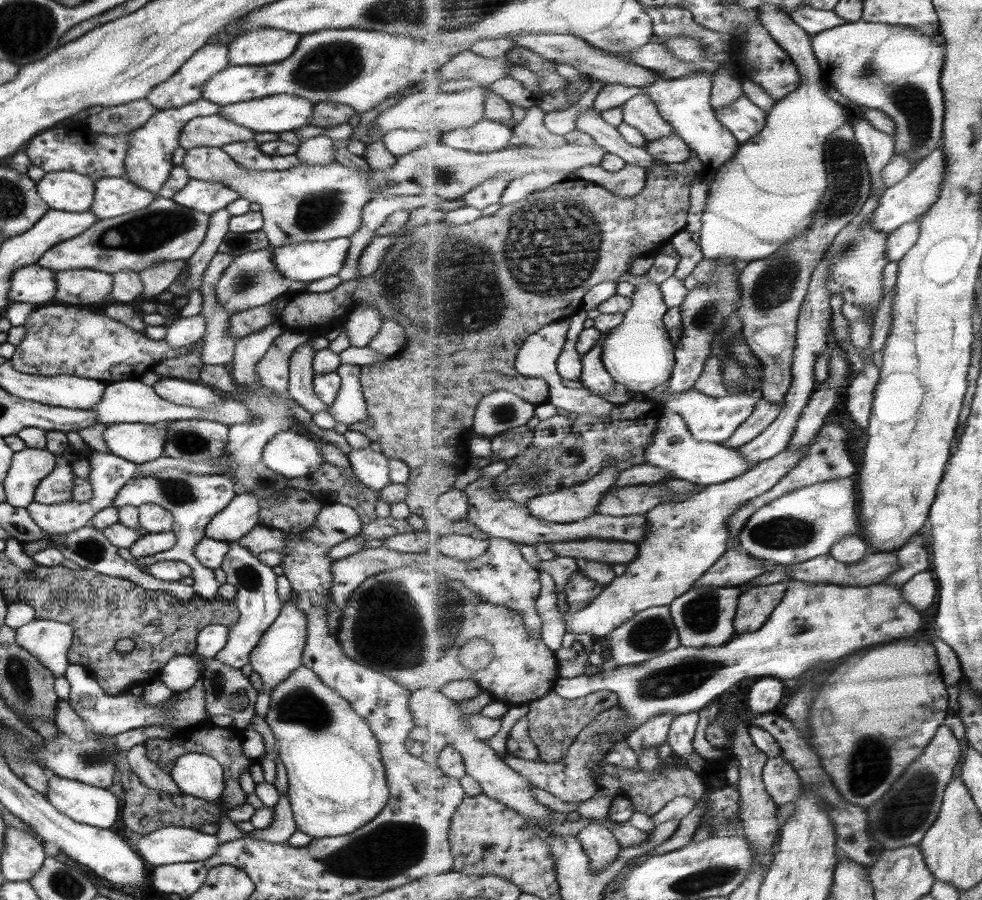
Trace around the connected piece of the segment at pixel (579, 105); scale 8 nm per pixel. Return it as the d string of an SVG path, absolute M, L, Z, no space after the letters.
M595 80L591 83L591 88L582 94L582 97L575 103L571 104L568 109L561 109L558 111L551 111L545 117L546 127L553 132L553 134L569 134L577 129L577 119L580 118L586 110L594 106L597 94L601 92L601 88L606 83L600 80Z

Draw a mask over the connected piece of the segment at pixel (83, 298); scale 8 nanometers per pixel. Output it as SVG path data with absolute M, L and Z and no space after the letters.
M78 268L55 272L55 304L77 305L101 302L111 293L112 279L106 272Z

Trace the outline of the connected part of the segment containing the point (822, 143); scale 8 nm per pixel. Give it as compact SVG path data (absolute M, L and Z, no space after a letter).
M764 4L757 10L764 27L789 56L792 56L802 81L792 93L774 103L768 111L768 123L764 130L754 139L740 145L735 157L723 165L714 176L715 181L709 188L709 199L703 211L703 227L700 231L704 258L717 260L721 257L733 257L740 263L750 263L767 256L763 254L765 244L770 244L771 248L780 248L797 237L803 220L816 214L823 196L829 189L828 166L825 165L829 136L849 120L849 112L828 95L828 87L824 85L820 60L813 50L811 35L792 19L790 13L776 4Z

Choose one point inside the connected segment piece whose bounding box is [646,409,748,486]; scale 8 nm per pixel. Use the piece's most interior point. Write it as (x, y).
(674, 448)

